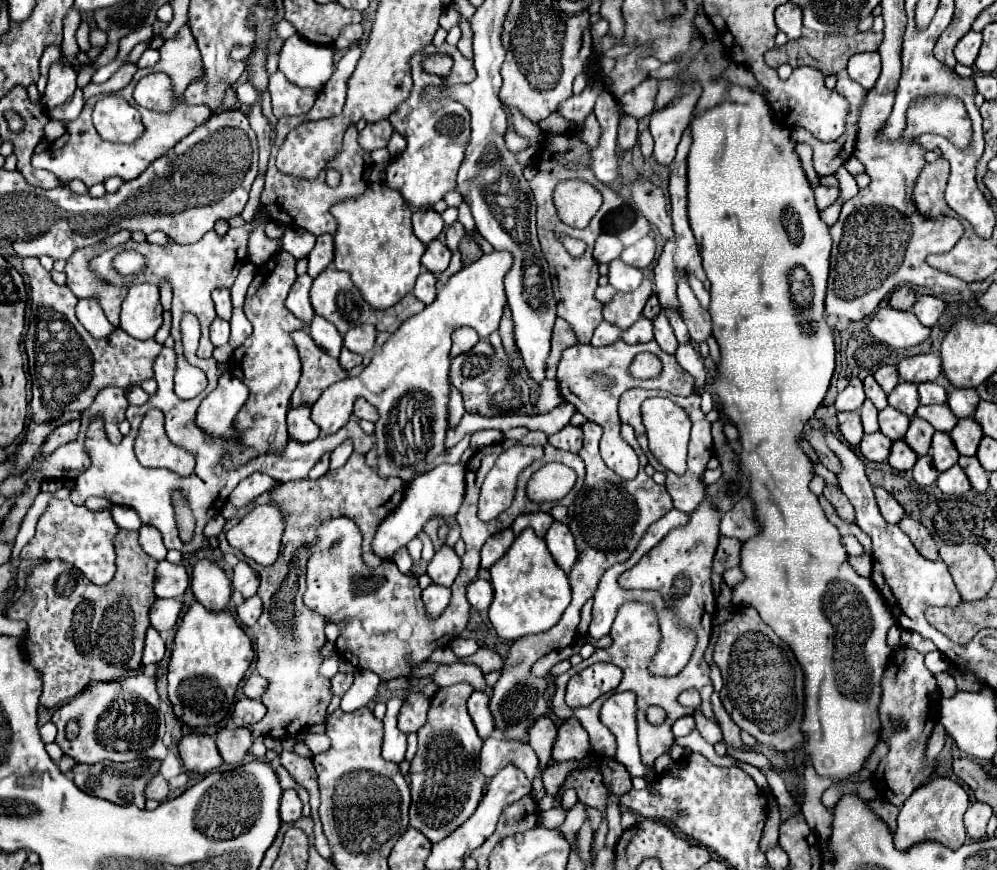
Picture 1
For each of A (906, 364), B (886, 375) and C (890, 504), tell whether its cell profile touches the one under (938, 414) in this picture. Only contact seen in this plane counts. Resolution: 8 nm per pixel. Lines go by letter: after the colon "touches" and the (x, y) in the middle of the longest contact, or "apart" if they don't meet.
A: apart
B: apart
C: apart

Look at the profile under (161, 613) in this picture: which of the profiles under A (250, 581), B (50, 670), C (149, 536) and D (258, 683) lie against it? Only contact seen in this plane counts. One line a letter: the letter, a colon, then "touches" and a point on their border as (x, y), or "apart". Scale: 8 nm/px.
A: apart
B: touches (148, 612)
C: apart
D: apart

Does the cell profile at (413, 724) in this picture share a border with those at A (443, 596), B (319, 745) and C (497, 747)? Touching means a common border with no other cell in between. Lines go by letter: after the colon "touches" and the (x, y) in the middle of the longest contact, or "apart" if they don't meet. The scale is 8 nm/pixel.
A: apart
B: apart
C: apart

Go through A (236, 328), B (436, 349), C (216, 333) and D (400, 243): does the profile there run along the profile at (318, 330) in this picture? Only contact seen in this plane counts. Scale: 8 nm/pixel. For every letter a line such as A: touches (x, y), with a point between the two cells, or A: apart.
A: apart
B: apart
C: apart
D: apart

